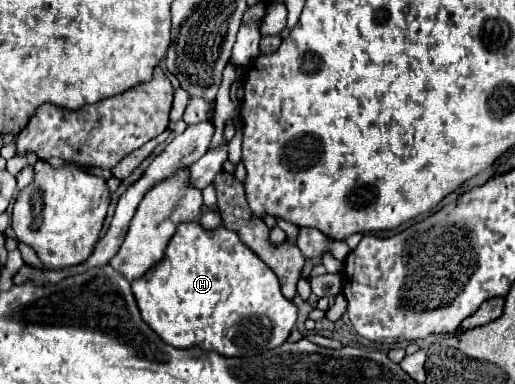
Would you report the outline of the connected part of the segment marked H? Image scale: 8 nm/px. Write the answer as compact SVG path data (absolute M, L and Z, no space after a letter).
M191 221L191 223L181 223L175 231L175 237L171 237L167 249L165 249L165 255L163 259L153 265L143 277L139 277L137 281L131 283L131 289L133 289L133 295L137 299L137 305L139 305L139 311L141 311L141 317L143 321L165 341L169 343L171 347L177 347L177 349L191 349L191 347L201 347L203 351L217 351L219 355L225 355L225 357L251 357L251 355L257 355L257 353L263 353L263 351L269 351L269 349L275 349L279 347L281 343L287 341L291 329L295 327L295 321L297 321L297 307L287 301L283 295L281 295L281 287L279 287L279 279L277 275L245 245L239 241L237 233L233 233L231 229L225 229L225 227L217 227L217 229L203 229L197 221Z

